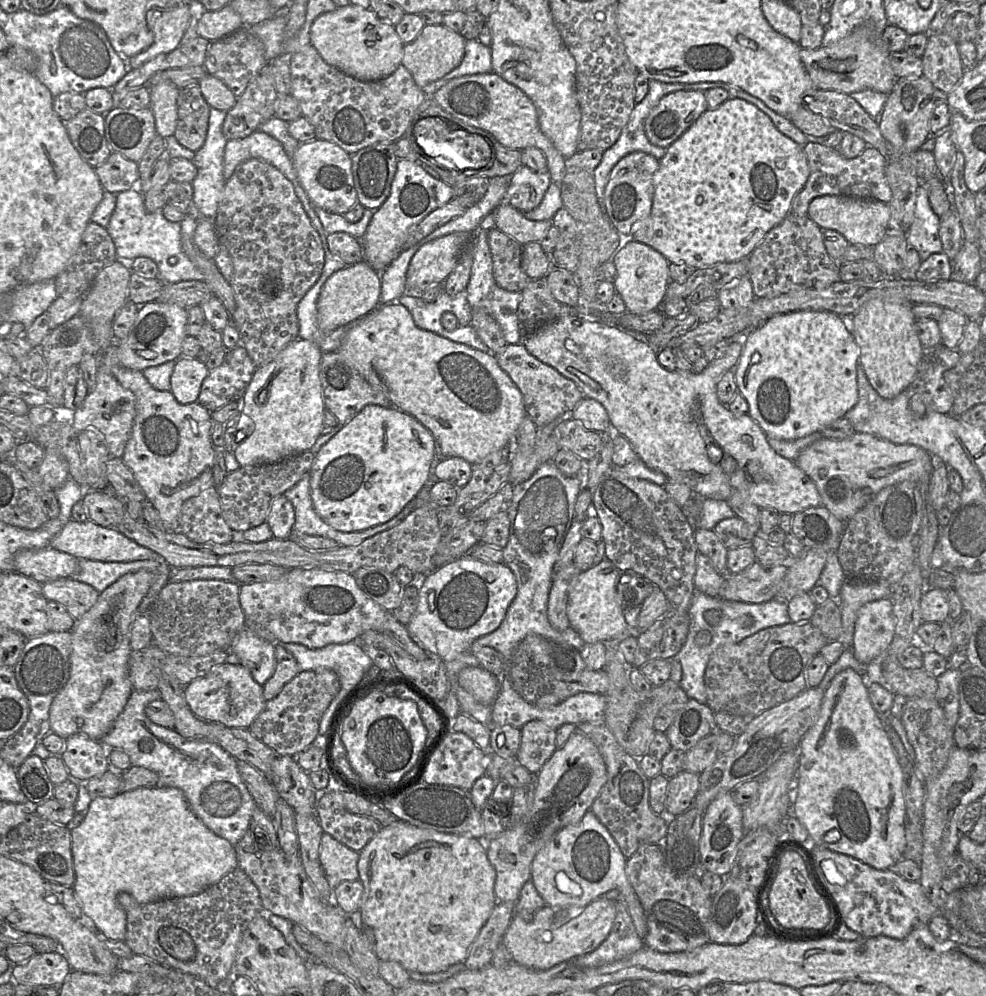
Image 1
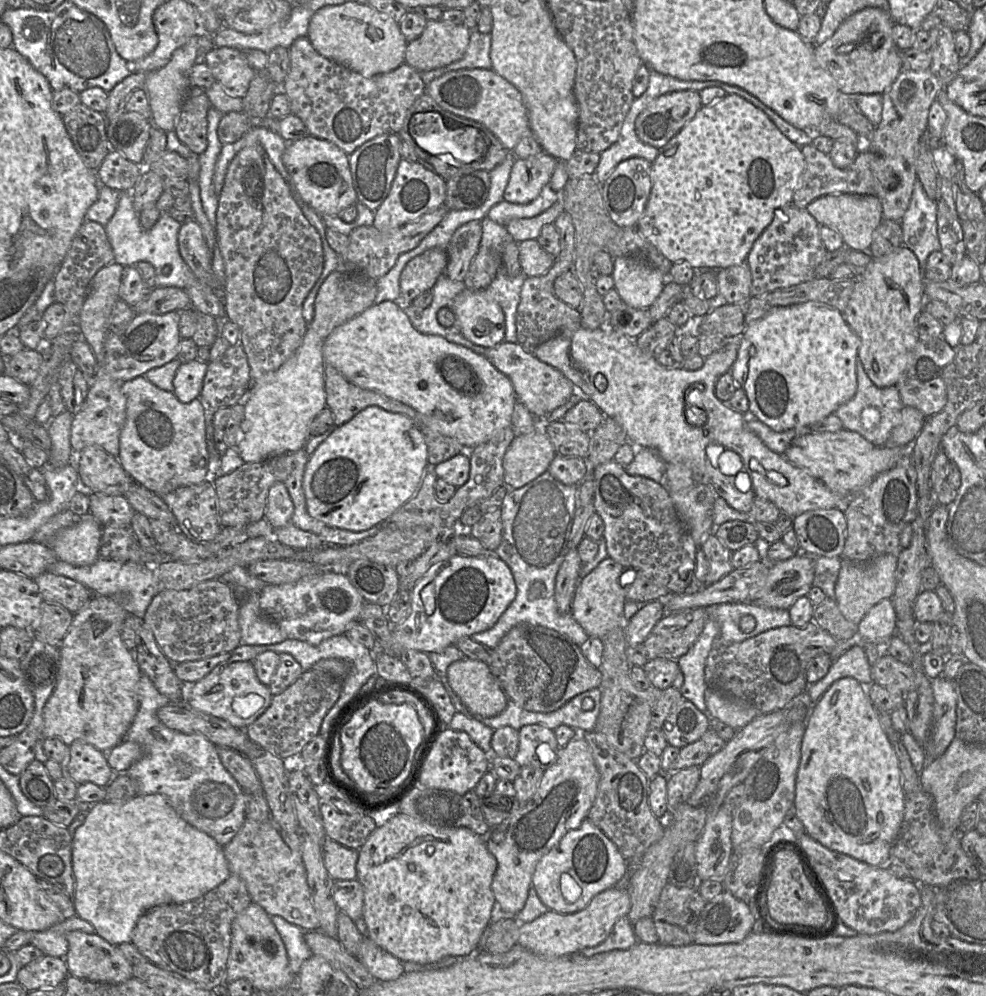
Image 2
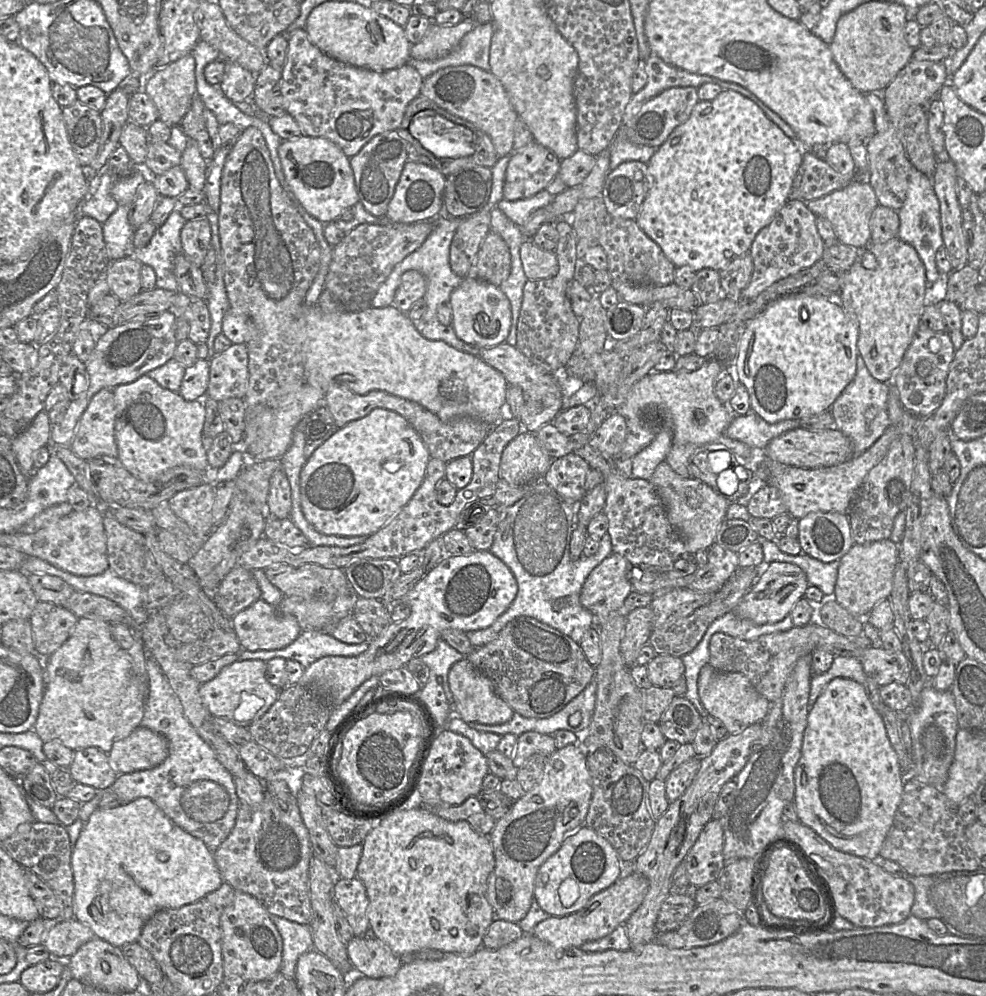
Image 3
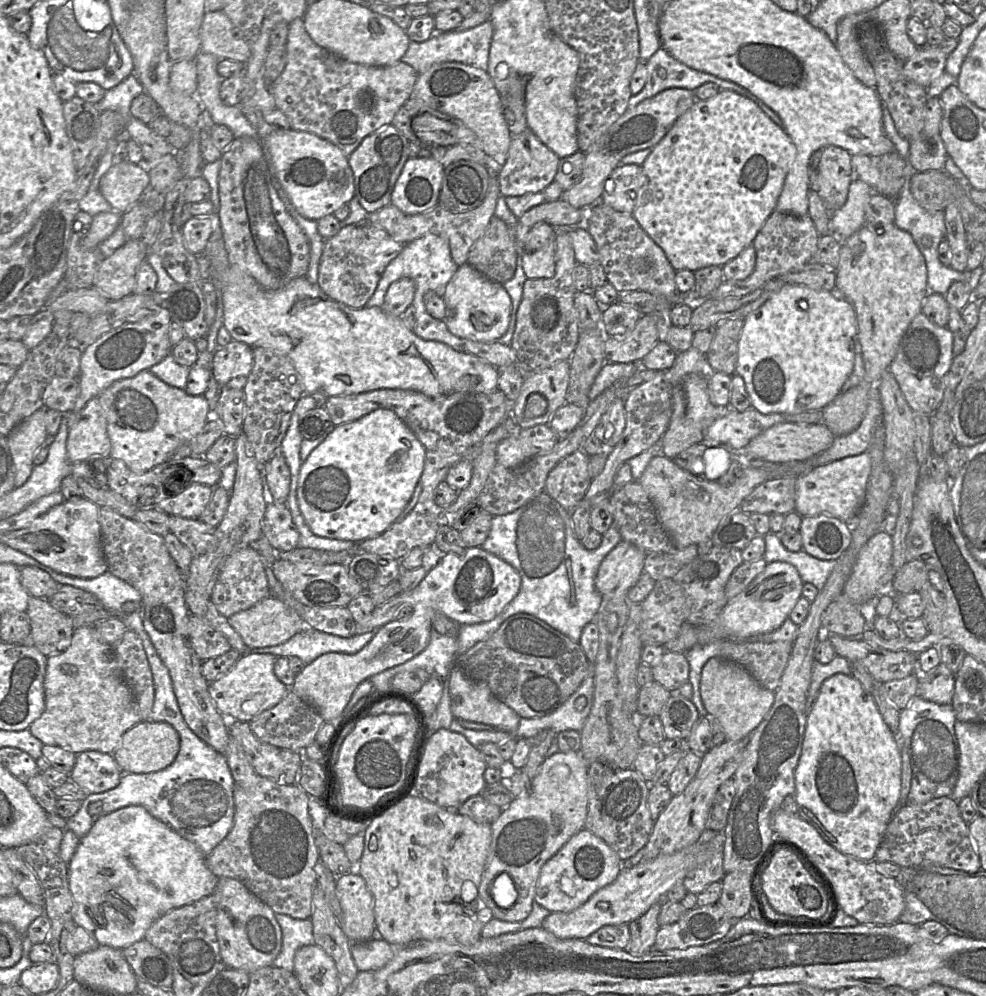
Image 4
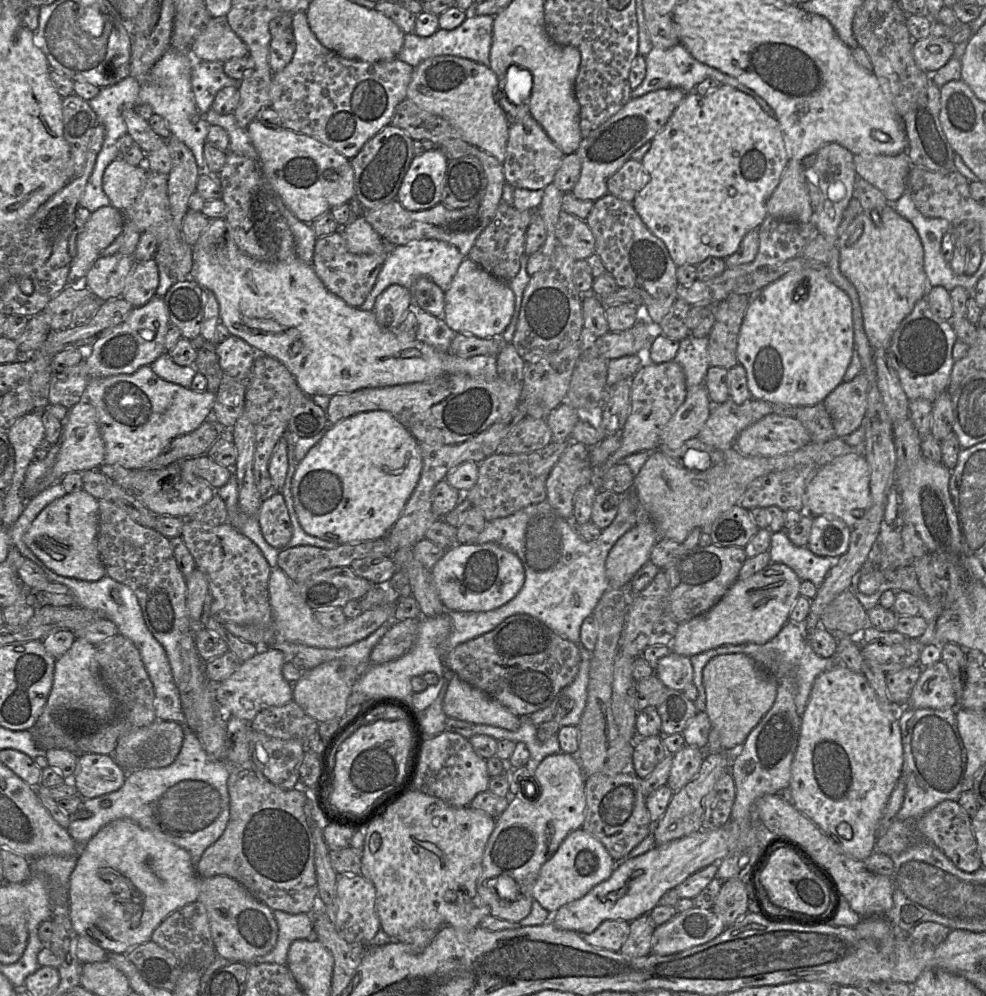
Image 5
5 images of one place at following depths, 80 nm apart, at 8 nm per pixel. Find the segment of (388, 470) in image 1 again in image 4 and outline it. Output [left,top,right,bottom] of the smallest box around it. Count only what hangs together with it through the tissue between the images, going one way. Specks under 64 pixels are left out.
[297,408,426,543]

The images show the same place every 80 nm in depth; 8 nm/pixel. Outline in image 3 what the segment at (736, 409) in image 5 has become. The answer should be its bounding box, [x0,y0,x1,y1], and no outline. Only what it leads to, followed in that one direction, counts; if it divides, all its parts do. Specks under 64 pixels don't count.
[726,411,800,449]

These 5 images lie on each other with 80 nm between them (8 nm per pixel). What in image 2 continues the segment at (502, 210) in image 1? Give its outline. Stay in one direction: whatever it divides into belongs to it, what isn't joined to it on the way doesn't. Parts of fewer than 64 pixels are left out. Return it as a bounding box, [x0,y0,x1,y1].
[505,199,564,243]

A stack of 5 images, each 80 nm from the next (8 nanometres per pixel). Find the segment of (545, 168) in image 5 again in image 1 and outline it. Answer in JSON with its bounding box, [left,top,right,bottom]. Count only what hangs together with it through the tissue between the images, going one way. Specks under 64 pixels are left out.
[505,165,551,213]

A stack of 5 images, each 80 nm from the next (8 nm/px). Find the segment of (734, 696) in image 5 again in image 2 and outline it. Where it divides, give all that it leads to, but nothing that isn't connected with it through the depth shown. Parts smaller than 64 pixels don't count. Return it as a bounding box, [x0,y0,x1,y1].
[705,688,762,730]

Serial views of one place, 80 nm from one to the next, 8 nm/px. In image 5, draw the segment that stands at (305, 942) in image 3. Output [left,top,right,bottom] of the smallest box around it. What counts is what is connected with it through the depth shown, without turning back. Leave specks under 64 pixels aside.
[247,910,312,966]

